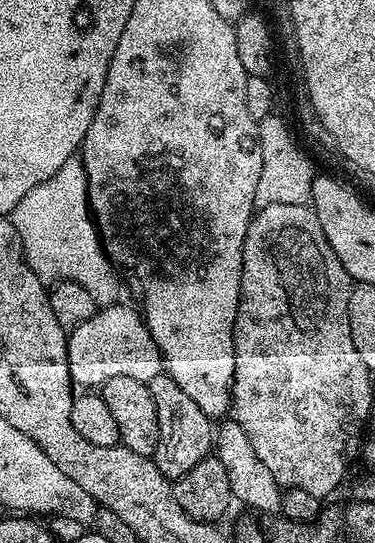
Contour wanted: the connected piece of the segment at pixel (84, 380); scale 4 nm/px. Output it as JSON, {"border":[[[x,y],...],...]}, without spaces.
{"border":[[[121,304],[104,305],[102,308],[96,309],[92,318],[85,320],[85,324],[70,331],[67,340],[67,355],[69,356],[71,381],[79,388],[102,388],[109,380],[113,380],[113,376],[133,376],[133,380],[141,380],[149,384],[165,370],[163,353],[151,338],[142,313],[138,309],[130,310],[129,307],[121,306]]]}

